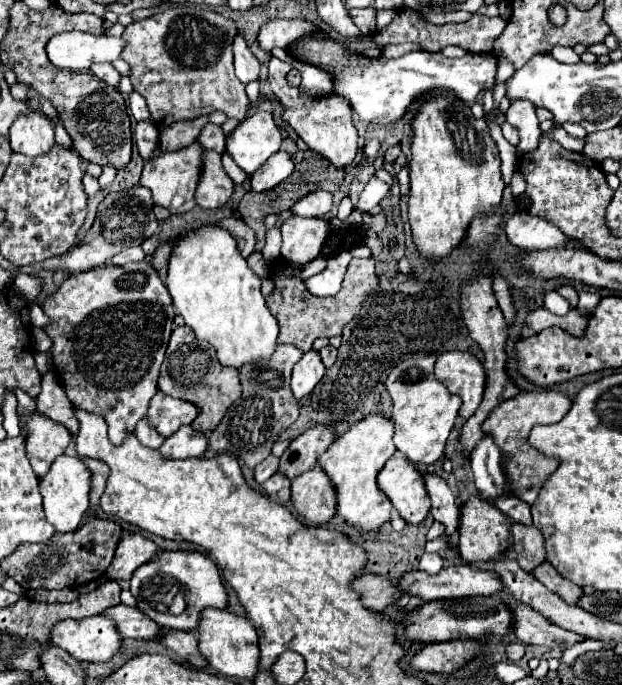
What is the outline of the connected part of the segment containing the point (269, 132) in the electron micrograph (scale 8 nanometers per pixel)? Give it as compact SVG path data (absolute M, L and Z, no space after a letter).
M255 112L227 136L227 154L251 176L281 146L281 132L271 112Z

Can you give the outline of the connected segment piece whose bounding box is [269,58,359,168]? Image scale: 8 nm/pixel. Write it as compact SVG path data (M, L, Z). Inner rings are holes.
M271 58L271 62L269 62L269 84L271 84L275 98L283 106L283 112L281 112L283 120L299 134L299 138L311 150L329 158L329 162L333 162L335 166L343 166L343 168L351 166L351 162L357 156L359 138L357 138L357 130L351 122L349 102L337 94L327 94L321 98L309 98L307 94L301 94L301 90L297 86L291 86L287 82L289 70L291 70L291 64L281 62L279 58Z

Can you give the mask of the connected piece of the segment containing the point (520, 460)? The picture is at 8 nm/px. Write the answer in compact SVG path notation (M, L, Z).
M543 390L543 392L519 392L515 398L509 398L505 402L501 402L491 416L485 420L483 432L485 434L493 434L497 446L509 456L509 466L507 466L507 478L509 482L513 482L513 490L517 494L517 498L521 498L527 504L533 504L543 482L557 470L559 460L557 458L547 458L545 454L541 454L539 450L535 450L529 444L529 432L533 426L537 424L545 424L545 422L559 422L567 410L571 408L571 398L561 394L561 392L553 392L553 390Z

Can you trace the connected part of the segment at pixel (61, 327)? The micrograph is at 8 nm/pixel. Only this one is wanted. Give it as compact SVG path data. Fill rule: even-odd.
M145 260L125 266L99 266L95 270L71 274L61 284L57 294L43 302L43 312L53 322L45 328L45 332L53 340L51 352L55 362L55 376L59 378L67 398L75 408L105 416L111 442L121 444L125 436L135 428L135 424L145 416L147 406L157 392L159 368L167 350L169 336L173 332L175 310L163 280Z

